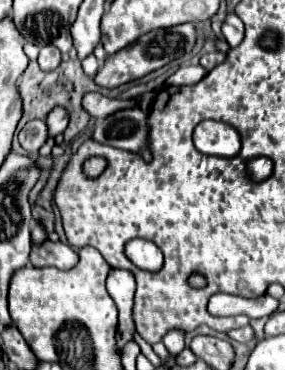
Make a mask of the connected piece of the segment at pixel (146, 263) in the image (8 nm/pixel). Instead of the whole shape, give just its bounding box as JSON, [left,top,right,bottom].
[125,239,163,272]

